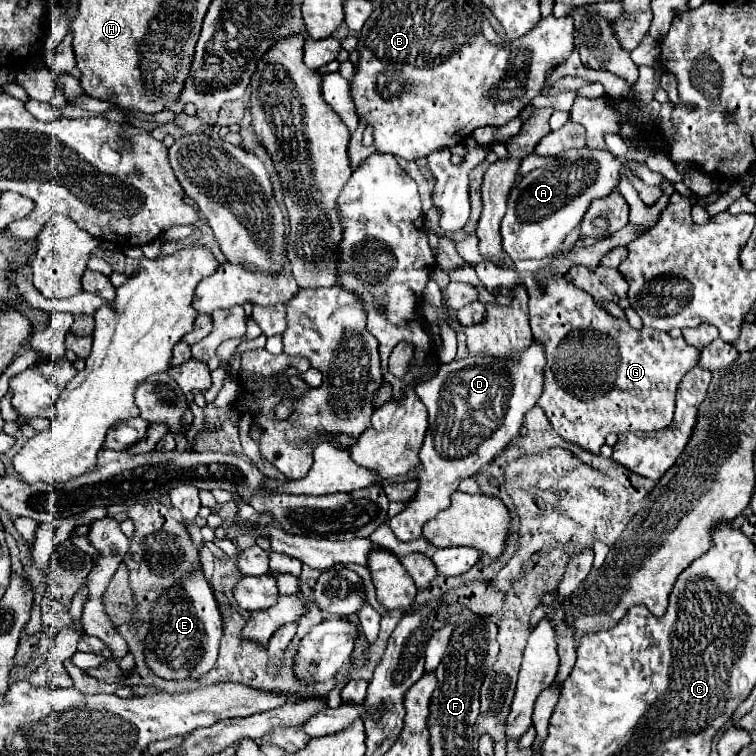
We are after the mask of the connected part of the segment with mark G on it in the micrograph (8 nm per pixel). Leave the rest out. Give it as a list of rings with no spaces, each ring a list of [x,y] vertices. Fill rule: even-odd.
[[[535,271],[531,275],[527,275],[527,279],[523,281],[527,285],[527,293],[529,293],[529,323],[531,323],[531,331],[533,331],[533,339],[541,341],[545,345],[545,353],[547,353],[547,365],[545,365],[545,387],[543,393],[537,401],[537,405],[545,411],[549,423],[553,425],[553,429],[565,439],[571,441],[575,445],[579,445],[581,449],[599,455],[601,445],[605,445],[605,437],[609,433],[639,433],[639,431],[657,431],[657,429],[665,429],[669,427],[671,419],[673,419],[673,411],[675,411],[675,391],[677,391],[677,383],[683,379],[683,375],[693,369],[701,357],[701,351],[697,347],[691,347],[685,343],[683,337],[671,337],[669,333],[663,331],[651,331],[651,327],[643,327],[641,331],[633,329],[625,319],[615,319],[611,317],[607,311],[603,311],[593,299],[591,295],[587,295],[585,291],[577,289],[575,285],[571,285],[565,275],[555,275],[555,273],[547,273],[547,271]]]

